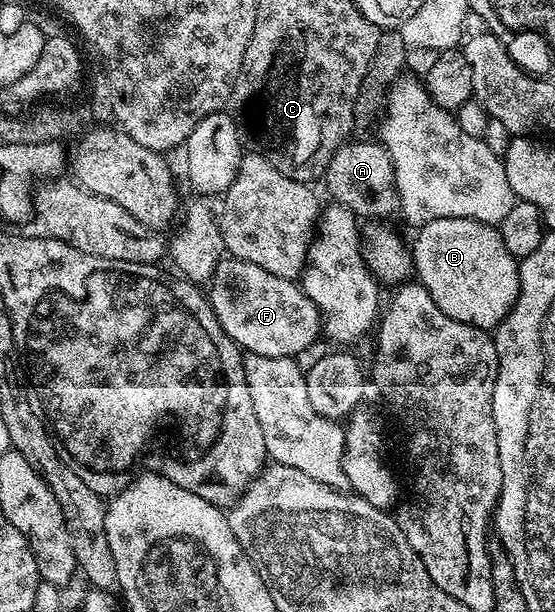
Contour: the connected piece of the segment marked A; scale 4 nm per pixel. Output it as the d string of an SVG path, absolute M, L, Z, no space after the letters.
M346 141L341 144L325 166L323 182L325 191L332 202L338 207L345 207L352 215L364 217L366 220L377 221L381 215L389 215L398 210L397 189L393 186L393 166L389 154L384 147L376 142L353 143Z

